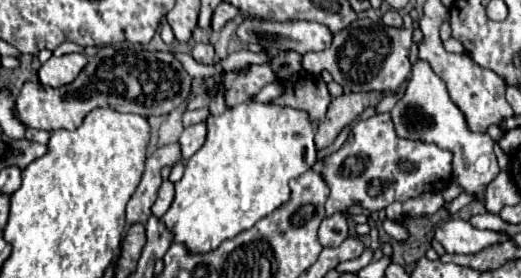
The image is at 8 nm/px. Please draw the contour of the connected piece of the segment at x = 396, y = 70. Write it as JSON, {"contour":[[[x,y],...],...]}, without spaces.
{"contour":[[[369,17],[353,21],[349,27],[341,29],[333,35],[333,43],[329,49],[319,53],[305,53],[301,57],[301,67],[313,75],[321,75],[321,71],[329,71],[333,81],[337,81],[345,93],[359,91],[381,91],[395,93],[411,75],[411,29],[395,29],[387,27],[381,21],[371,21]]]}

